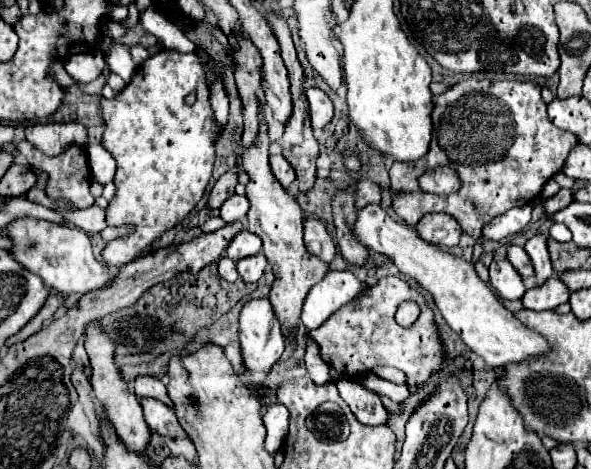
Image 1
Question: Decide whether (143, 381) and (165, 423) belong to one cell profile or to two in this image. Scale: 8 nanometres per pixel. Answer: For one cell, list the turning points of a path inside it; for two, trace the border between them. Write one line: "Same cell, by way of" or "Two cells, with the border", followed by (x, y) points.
Two cells, with the border (140, 400), (144, 398), (155, 398), (156, 400), (160, 400), (160, 402), (166, 404), (166, 406), (173, 408)

